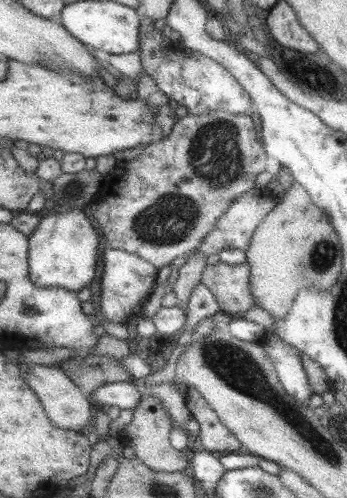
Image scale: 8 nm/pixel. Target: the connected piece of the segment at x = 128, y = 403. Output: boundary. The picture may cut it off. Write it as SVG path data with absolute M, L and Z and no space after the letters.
M119 381L99 387L89 399L95 406L105 409L116 406L120 410L135 410L141 402L142 395L133 382Z

